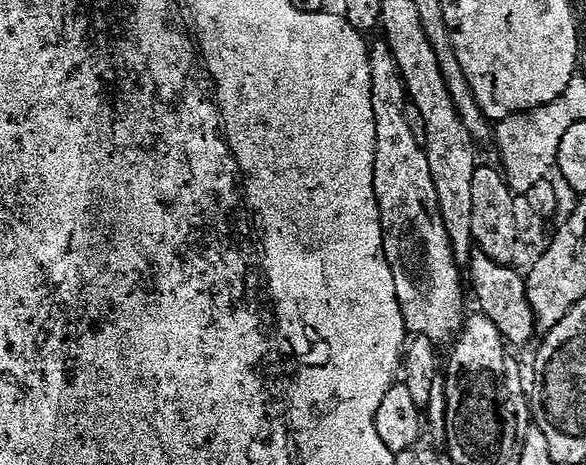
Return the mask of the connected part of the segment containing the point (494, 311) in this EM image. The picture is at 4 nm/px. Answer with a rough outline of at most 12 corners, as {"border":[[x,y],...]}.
{"border":[[475,250],[469,288],[504,341],[537,336],[524,273]]}

